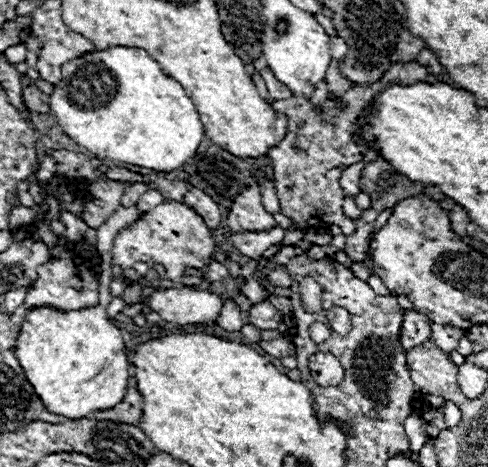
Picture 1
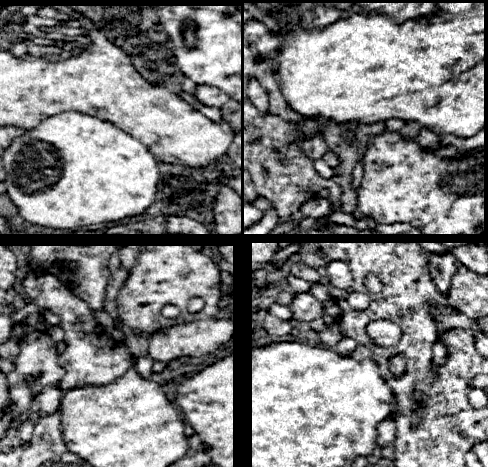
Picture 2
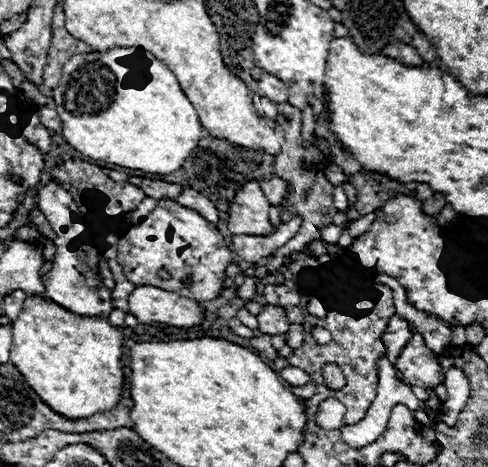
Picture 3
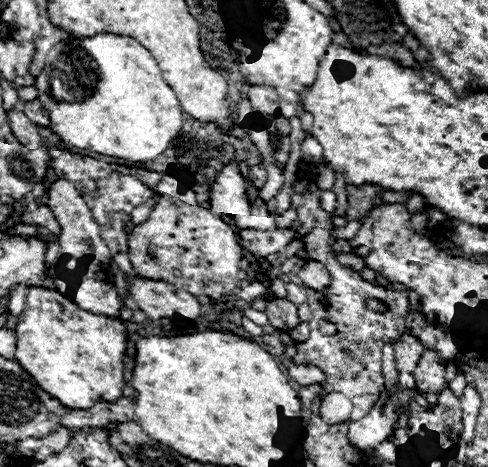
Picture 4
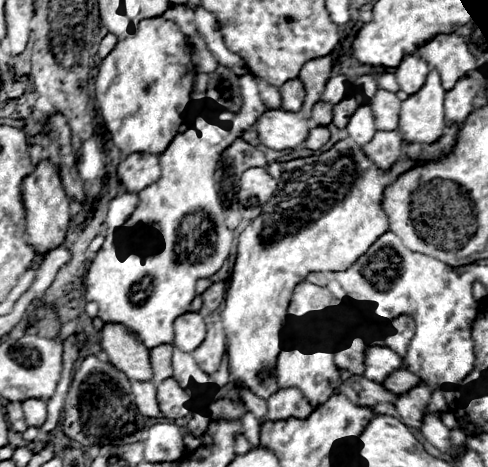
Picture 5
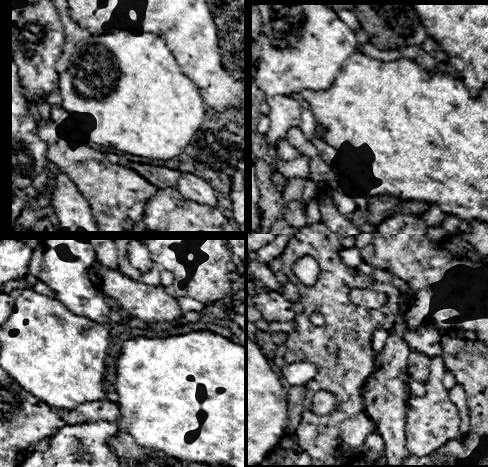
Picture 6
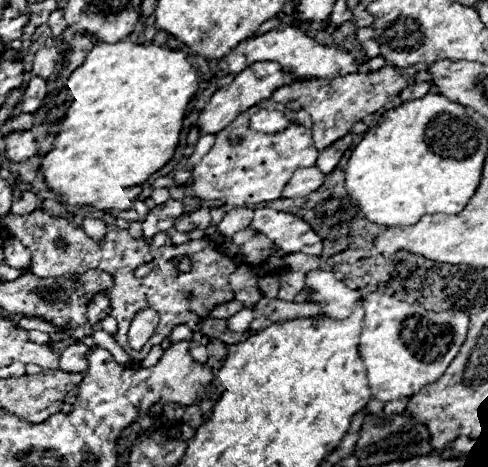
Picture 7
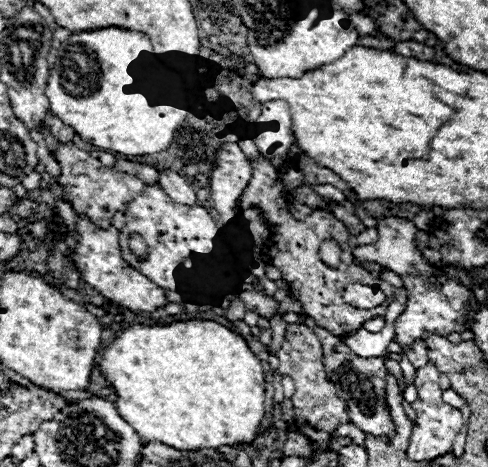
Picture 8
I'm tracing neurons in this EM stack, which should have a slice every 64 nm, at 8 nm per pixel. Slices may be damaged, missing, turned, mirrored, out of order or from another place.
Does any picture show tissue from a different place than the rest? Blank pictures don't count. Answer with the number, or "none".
5

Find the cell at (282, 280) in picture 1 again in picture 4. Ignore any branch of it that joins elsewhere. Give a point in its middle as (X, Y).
(298, 296)

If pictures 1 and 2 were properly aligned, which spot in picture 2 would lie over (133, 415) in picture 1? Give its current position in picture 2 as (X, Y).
(206, 456)

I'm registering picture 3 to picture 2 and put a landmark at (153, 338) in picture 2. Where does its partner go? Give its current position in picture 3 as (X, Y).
(137, 293)

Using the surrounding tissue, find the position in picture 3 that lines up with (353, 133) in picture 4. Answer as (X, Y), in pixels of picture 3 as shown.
(361, 129)

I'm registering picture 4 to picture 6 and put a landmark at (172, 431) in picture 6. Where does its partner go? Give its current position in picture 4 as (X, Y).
(185, 428)

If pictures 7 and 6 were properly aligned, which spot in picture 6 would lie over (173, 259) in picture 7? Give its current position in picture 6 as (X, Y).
(307, 278)

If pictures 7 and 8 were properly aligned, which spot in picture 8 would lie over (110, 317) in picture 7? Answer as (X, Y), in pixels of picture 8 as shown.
(366, 332)

